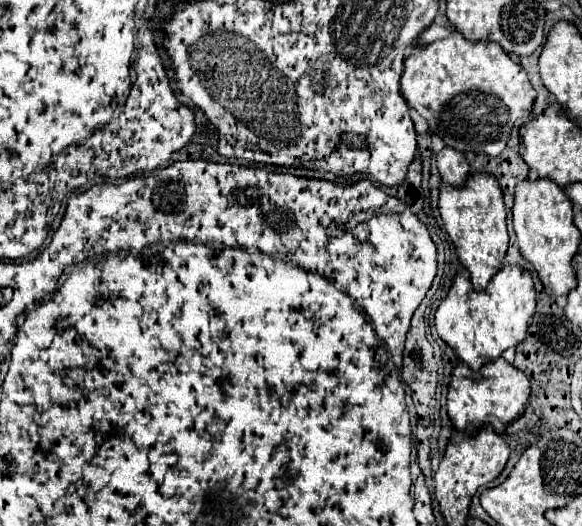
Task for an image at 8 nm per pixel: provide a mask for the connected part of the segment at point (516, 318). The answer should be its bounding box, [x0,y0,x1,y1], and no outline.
[436,269,536,371]

